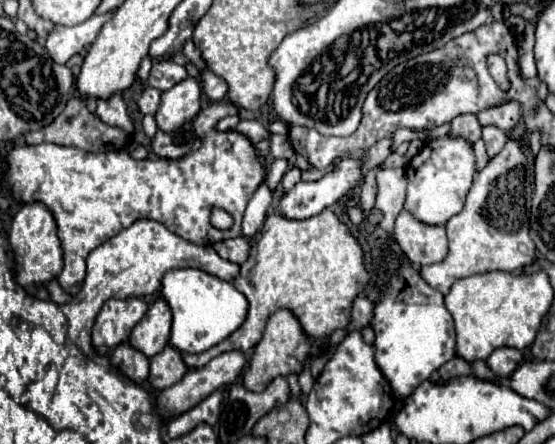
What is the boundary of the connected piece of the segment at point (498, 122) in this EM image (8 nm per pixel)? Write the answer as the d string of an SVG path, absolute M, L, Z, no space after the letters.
M508 102L504 106L496 106L492 110L484 110L478 114L480 126L496 126L504 134L510 134L510 130L518 124L520 120L520 108L516 102Z

